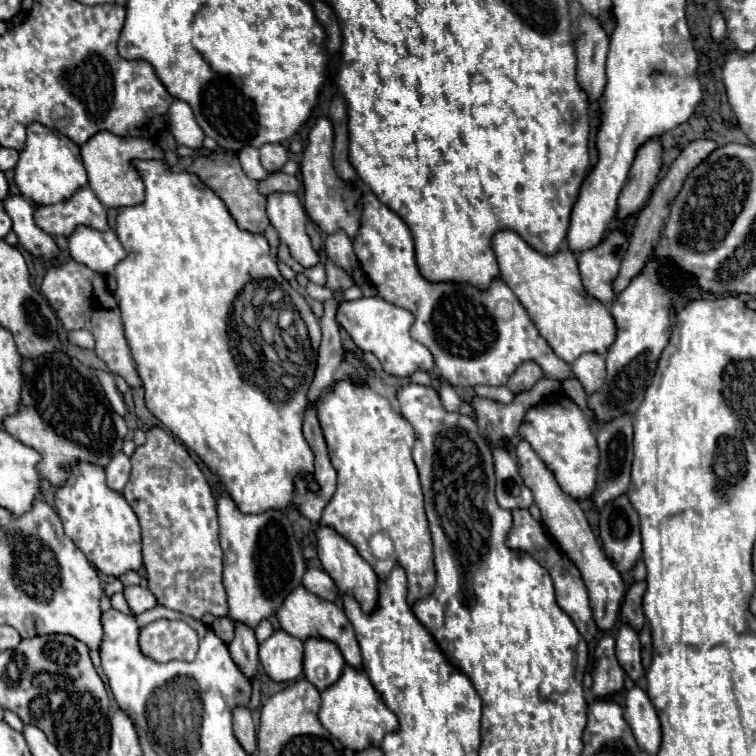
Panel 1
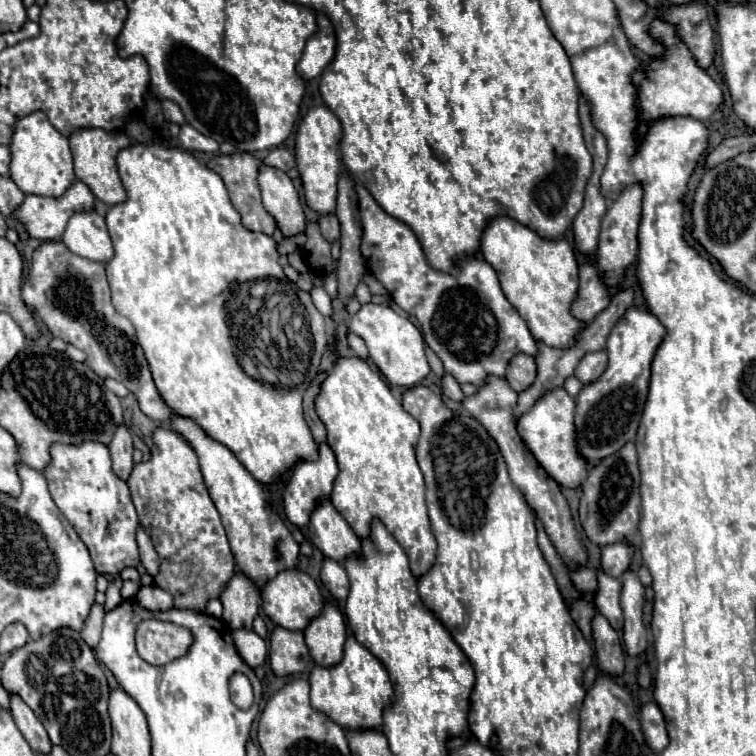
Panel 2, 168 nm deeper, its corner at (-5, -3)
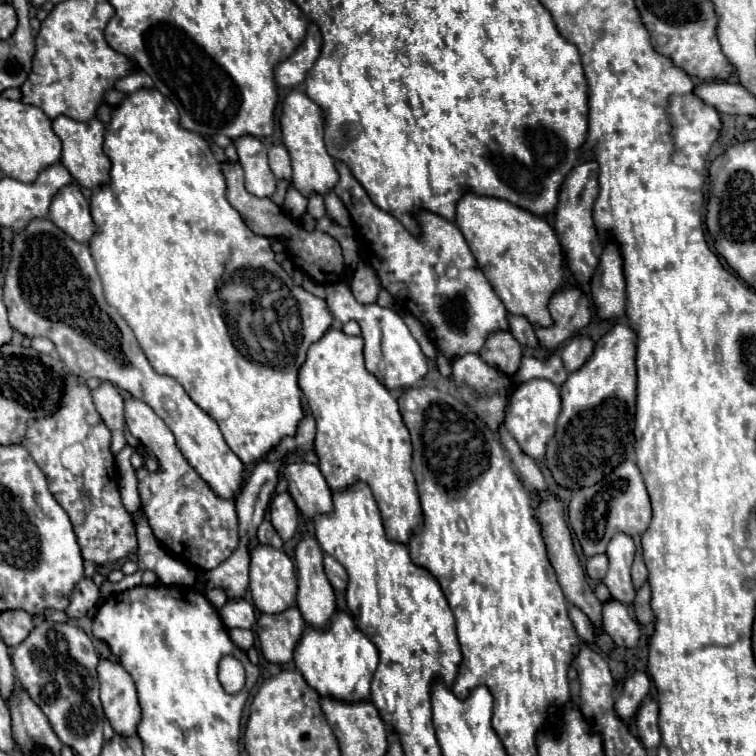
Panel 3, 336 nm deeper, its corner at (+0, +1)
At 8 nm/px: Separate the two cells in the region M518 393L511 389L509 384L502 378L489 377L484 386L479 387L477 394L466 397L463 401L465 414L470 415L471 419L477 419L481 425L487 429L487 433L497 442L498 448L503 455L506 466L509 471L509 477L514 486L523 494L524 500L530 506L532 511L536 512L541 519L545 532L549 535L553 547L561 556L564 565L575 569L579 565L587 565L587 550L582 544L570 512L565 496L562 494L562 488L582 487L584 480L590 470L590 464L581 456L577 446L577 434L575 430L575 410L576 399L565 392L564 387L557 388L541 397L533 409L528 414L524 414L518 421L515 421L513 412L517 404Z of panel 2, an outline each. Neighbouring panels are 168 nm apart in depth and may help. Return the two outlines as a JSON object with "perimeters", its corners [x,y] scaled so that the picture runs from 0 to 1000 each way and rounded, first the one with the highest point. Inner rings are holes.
{"perimeters":[[[[647,499],[640,511],[634,512],[631,521],[616,525],[611,533],[615,538],[615,548],[622,549],[623,554],[631,554],[644,567],[649,579],[657,585],[672,619],[673,631],[680,643],[692,653],[701,673],[709,677],[716,687],[721,704],[726,708],[726,713],[742,735],[746,747],[755,753],[761,753],[766,747],[776,747],[778,731],[762,702],[754,671],[742,649],[743,644],[726,627],[722,627],[684,571],[683,557],[679,552],[684,525],[685,520],[676,515],[667,501]]],[[[742,512],[716,525],[698,548],[683,557],[684,571],[722,627],[741,644],[754,647],[770,644],[780,622],[779,611],[769,603],[763,590],[761,542],[762,528]]]]}

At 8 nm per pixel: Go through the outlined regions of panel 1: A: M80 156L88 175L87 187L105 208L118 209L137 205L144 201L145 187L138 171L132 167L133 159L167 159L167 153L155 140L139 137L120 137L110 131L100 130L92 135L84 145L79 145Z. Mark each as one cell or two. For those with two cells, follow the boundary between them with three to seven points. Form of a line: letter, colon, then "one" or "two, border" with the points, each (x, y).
A: one

